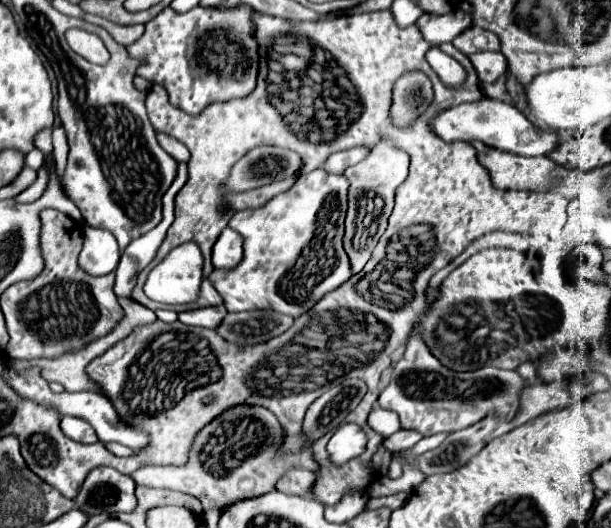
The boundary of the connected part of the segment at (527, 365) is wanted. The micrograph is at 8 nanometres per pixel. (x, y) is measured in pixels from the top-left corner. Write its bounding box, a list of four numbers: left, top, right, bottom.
[517,361,540,382]

